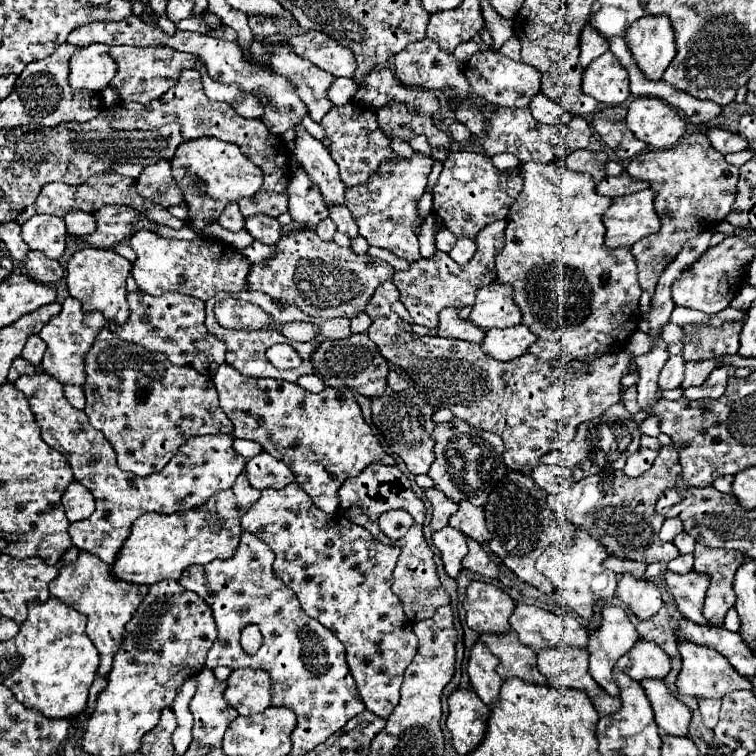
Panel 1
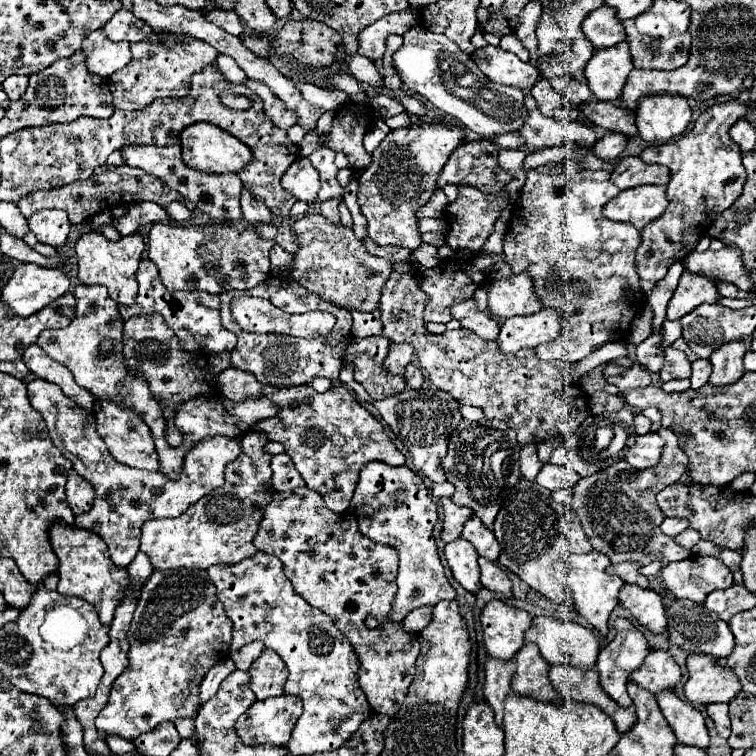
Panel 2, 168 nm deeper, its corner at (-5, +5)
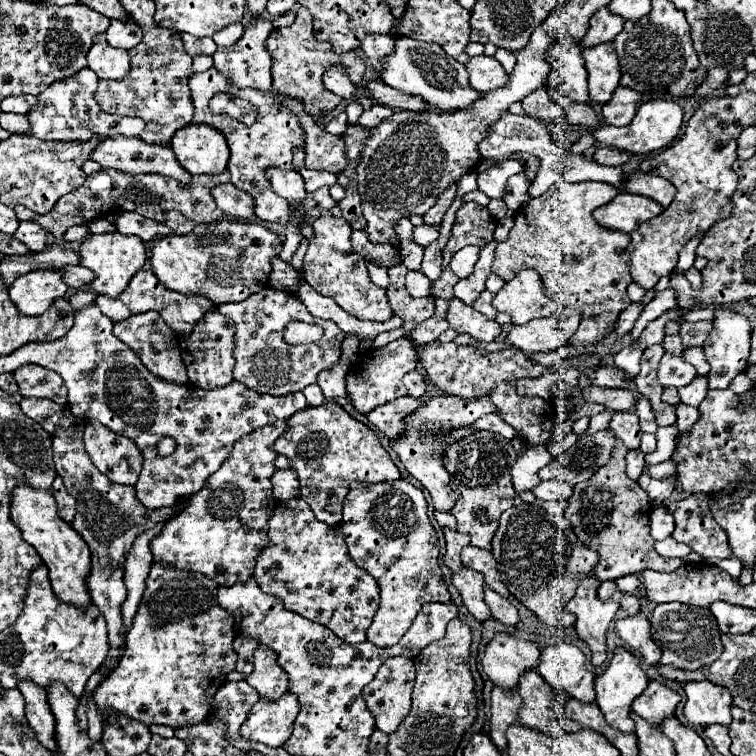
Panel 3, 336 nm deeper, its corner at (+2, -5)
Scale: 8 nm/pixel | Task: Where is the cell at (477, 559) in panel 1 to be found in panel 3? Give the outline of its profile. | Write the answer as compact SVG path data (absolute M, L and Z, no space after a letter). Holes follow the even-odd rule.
M485 586L485 604L489 606L495 620L499 620L505 626L517 626L519 622L517 608L507 598L497 596L497 592L493 592L489 586Z

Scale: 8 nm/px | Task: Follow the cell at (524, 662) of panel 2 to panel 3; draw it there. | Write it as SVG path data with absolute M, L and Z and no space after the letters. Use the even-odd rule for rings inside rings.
M529 670L521 676L517 688L523 698L519 708L519 724L543 734L559 736L563 732L559 726L563 716L557 716L557 696L549 684L535 670Z

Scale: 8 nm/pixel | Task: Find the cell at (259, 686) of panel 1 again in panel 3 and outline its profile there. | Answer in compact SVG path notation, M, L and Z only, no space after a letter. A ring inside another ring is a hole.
M257 646L255 650L255 670L249 674L247 682L259 692L261 698L277 700L287 690L287 674L277 664L277 656L271 648Z

